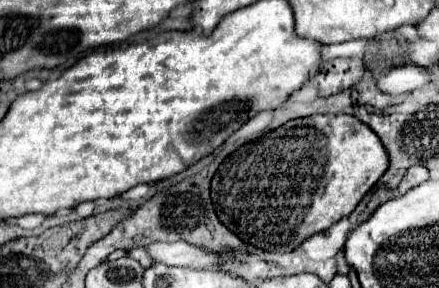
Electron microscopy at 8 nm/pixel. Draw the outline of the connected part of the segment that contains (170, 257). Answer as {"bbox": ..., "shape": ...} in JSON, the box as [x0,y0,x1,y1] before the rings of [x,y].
{"bbox":[145,241,219,269],"shape":[[[185,241],[177,243],[151,243],[145,247],[149,257],[155,263],[177,265],[177,267],[191,267],[203,269],[207,265],[217,265],[219,257],[211,257],[211,253],[203,253],[203,249],[195,245],[187,245]]]}

